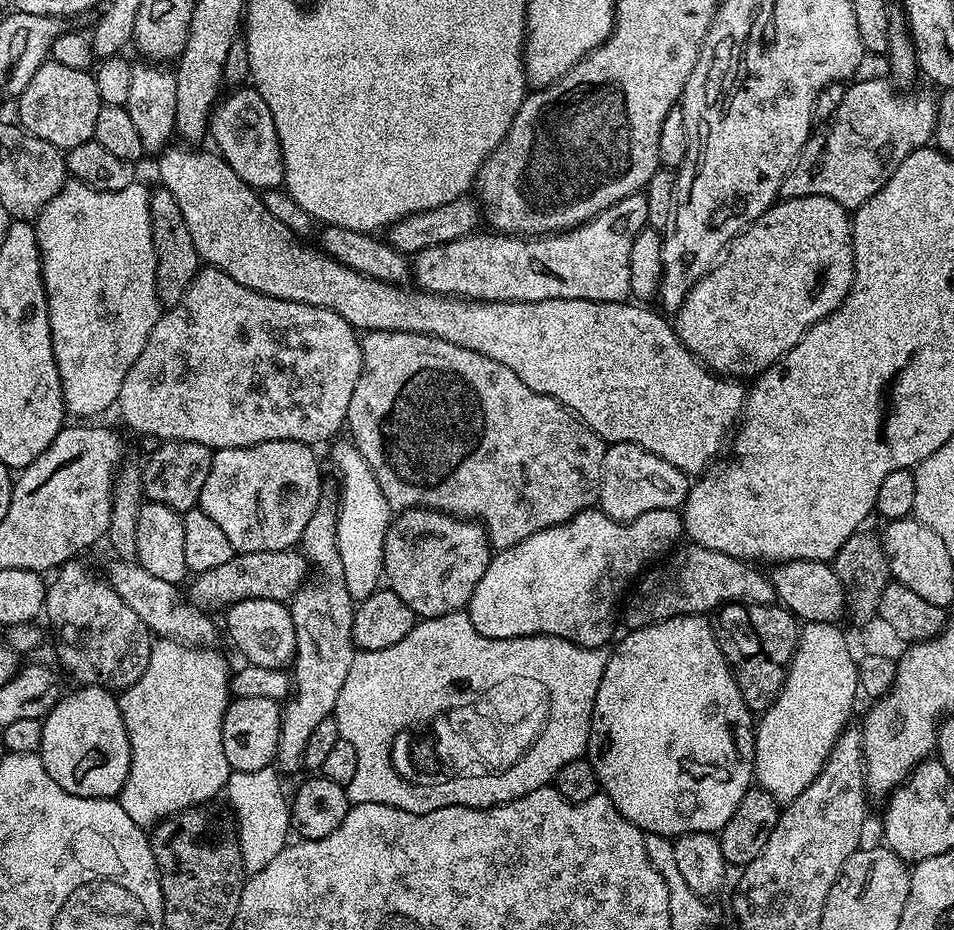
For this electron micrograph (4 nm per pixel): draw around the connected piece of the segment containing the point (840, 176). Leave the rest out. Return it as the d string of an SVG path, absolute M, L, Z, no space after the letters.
M891 79L860 80L849 83L836 112L831 113L828 128L817 131L808 137L800 157L792 165L792 171L782 182L780 196L785 200L803 196L825 196L838 202L843 208L861 208L874 194L890 182L894 170L915 148L925 147L936 135L937 101L928 96L907 96L906 91L894 86Z

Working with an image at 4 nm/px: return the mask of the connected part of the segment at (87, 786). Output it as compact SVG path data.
M80 686L77 692L61 695L44 717L39 750L46 774L70 794L95 800L119 797L130 774L132 747L120 713L120 701L107 688Z

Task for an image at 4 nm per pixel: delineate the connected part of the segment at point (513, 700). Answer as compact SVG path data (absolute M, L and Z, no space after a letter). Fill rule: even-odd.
M461 610L429 616L417 622L410 634L394 642L394 646L386 646L386 650L357 651L353 655L334 713L340 739L350 742L358 754L354 778L346 789L349 805L378 802L410 814L430 814L430 810L442 810L446 806L493 808L522 798L530 794L530 790L549 787L564 764L579 760L587 753L594 698L606 670L609 649L583 648L557 636L494 638L483 631L476 632L468 614ZM470 690L480 691L482 704L472 704L466 714L472 724L482 716L480 730L469 732L467 746L440 742L436 752L439 757L488 756L492 752L496 760L492 770L494 776L460 776L457 780L422 782L420 787L414 787L413 781L400 776L392 765L391 746L395 736L405 731L409 727L407 724L426 722L431 716L440 716L443 712L461 711Z

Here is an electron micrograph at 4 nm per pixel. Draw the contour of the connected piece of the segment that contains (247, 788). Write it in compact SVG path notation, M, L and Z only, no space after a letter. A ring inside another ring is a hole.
M272 766L228 773L226 797L236 815L234 839L240 845L244 871L248 874L262 870L271 860L278 858L290 840L290 800L287 795L284 797L284 784L279 775L281 773Z

